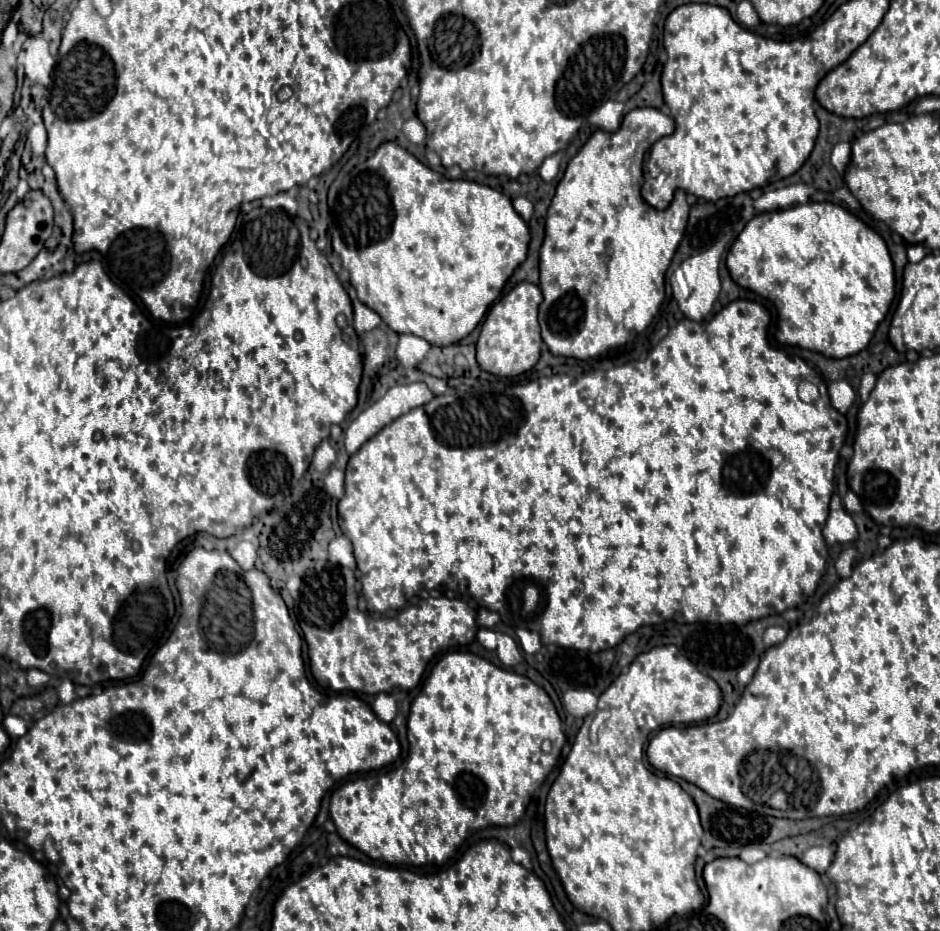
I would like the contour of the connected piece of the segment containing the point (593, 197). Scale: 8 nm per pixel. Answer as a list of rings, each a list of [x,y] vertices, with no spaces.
[[[638,107],[638,109],[632,109],[630,113],[624,115],[622,123],[620,123],[620,129],[614,131],[614,133],[608,133],[608,131],[594,131],[592,137],[584,143],[584,147],[570,159],[566,171],[564,171],[564,177],[560,179],[560,183],[556,185],[556,193],[554,193],[554,199],[548,207],[548,217],[546,217],[546,233],[544,233],[544,241],[542,241],[542,247],[540,247],[540,289],[542,289],[542,295],[544,295],[544,301],[540,303],[540,311],[538,311],[538,321],[540,321],[540,329],[542,329],[542,341],[548,345],[550,353],[552,355],[564,355],[564,357],[574,357],[574,359],[592,359],[592,357],[598,357],[602,353],[606,353],[608,349],[612,347],[618,347],[618,345],[624,345],[628,341],[632,341],[638,333],[642,333],[650,321],[654,319],[654,315],[658,313],[660,309],[660,303],[664,303],[665,296],[665,275],[670,261],[672,261],[672,255],[674,251],[678,249],[678,243],[684,235],[684,227],[686,227],[686,221],[688,221],[688,207],[687,194],[678,189],[676,195],[672,199],[672,203],[668,205],[666,211],[658,211],[654,207],[650,207],[642,195],[640,195],[640,187],[644,183],[644,177],[642,177],[642,159],[644,159],[644,153],[648,151],[648,147],[658,141],[660,137],[664,135],[672,135],[674,133],[674,121],[672,117],[664,115],[660,109],[654,109],[654,107]]]

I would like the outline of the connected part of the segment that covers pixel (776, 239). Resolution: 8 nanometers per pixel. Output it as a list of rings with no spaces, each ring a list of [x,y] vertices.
[[[810,201],[810,203],[804,203],[804,205],[794,205],[794,207],[788,207],[788,209],[778,209],[778,211],[768,211],[768,213],[760,213],[756,217],[752,217],[746,227],[742,229],[742,233],[736,237],[736,241],[732,243],[730,251],[728,251],[728,257],[726,257],[726,265],[728,265],[728,271],[730,271],[730,277],[746,287],[746,289],[752,289],[754,293],[762,295],[764,299],[768,299],[776,311],[778,311],[778,319],[776,319],[776,341],[782,343],[782,345],[798,345],[798,347],[804,347],[804,349],[810,349],[810,351],[816,351],[816,353],[822,353],[826,357],[848,357],[848,355],[854,355],[854,353],[860,353],[872,339],[878,323],[886,317],[890,305],[892,305],[892,299],[894,299],[894,265],[892,265],[892,259],[890,259],[890,253],[888,253],[888,247],[884,243],[884,239],[872,231],[868,225],[864,225],[860,219],[856,219],[852,213],[848,213],[846,209],[842,209],[840,205],[834,205],[834,203],[816,203],[816,201]]]

